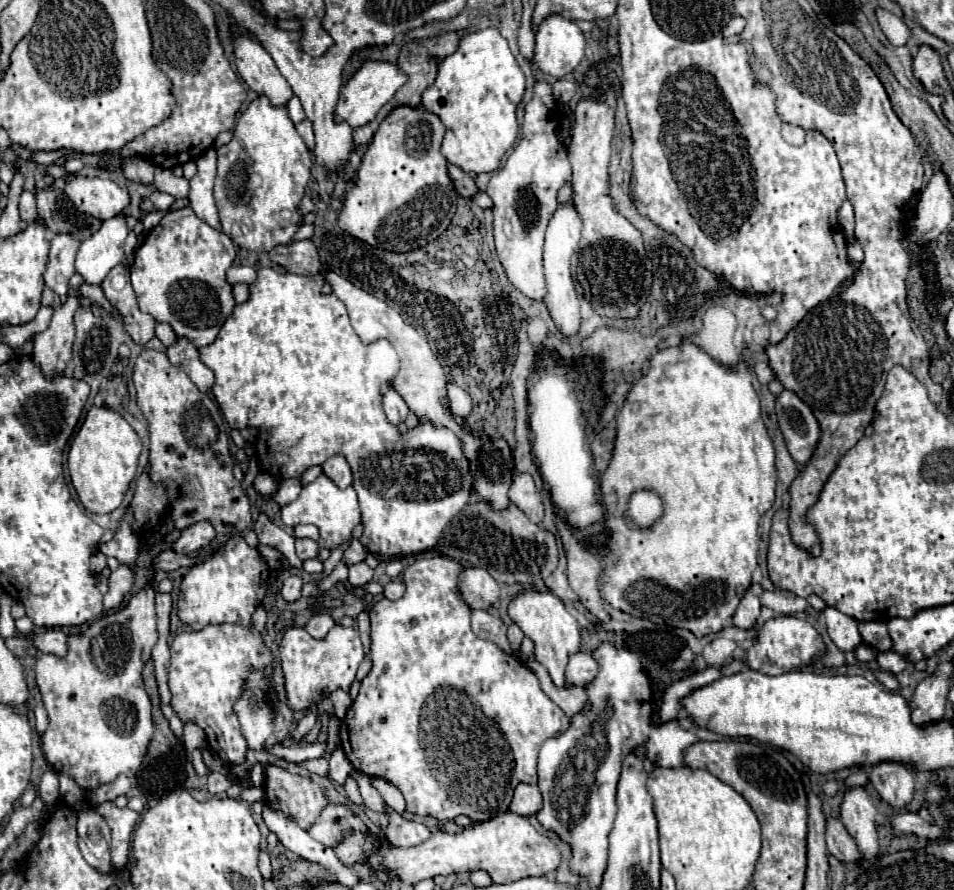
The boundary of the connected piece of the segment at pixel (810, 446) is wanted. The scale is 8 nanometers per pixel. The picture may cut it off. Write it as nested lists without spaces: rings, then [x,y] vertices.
[[[783,391],[775,403],[777,421],[791,457],[805,465],[819,441],[819,423],[811,409],[791,391]]]

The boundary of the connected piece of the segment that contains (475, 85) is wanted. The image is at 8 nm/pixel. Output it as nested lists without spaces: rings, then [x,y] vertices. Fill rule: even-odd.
[[[491,27],[461,37],[453,55],[437,61],[437,81],[423,93],[423,109],[435,113],[447,133],[443,139],[443,157],[463,169],[479,175],[499,167],[503,153],[513,145],[519,125],[515,109],[525,93],[525,77],[515,63],[507,39]]]

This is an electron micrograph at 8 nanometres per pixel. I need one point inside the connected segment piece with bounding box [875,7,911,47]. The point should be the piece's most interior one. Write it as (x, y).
(896, 30)

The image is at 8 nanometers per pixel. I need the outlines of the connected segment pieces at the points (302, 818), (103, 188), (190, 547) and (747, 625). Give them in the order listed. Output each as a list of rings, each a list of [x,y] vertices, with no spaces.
[[[279,765],[267,767],[265,801],[273,809],[281,809],[303,829],[307,829],[327,805],[327,797],[321,787],[307,777],[289,773]]]
[[[71,175],[65,187],[67,197],[75,203],[79,213],[95,217],[99,221],[119,215],[129,203],[131,195],[111,179],[87,179],[83,175]]]
[[[199,521],[191,527],[187,527],[181,537],[173,543],[173,549],[177,553],[193,553],[199,549],[205,549],[209,545],[209,541],[215,539],[215,527],[209,521]]]
[[[753,583],[747,593],[743,595],[743,599],[739,601],[731,621],[735,627],[741,627],[741,629],[751,629],[759,617],[759,609],[761,609],[761,603],[759,603],[759,597],[761,597],[763,589],[759,583]]]

